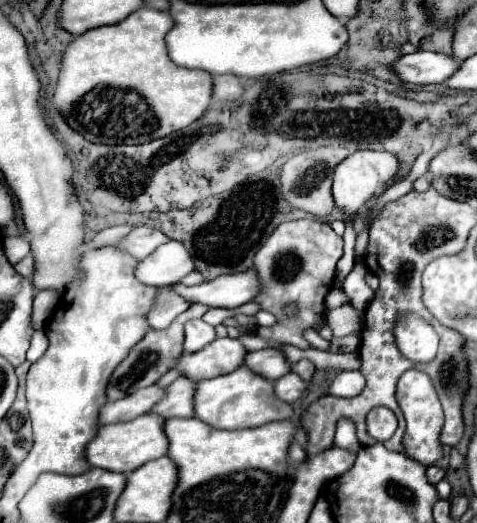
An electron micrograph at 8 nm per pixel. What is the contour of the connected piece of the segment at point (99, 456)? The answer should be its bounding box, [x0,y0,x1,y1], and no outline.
[86,413,168,473]

